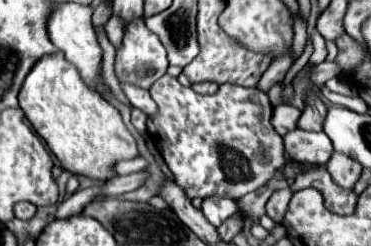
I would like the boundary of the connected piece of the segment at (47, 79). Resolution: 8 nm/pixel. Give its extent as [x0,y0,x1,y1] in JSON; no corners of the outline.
[19,51,139,181]

